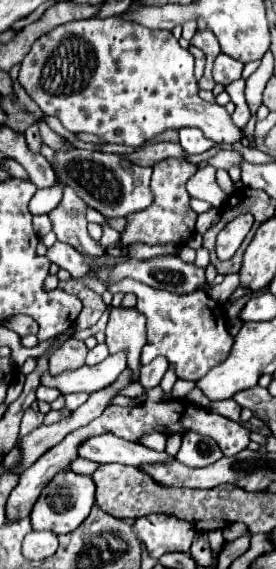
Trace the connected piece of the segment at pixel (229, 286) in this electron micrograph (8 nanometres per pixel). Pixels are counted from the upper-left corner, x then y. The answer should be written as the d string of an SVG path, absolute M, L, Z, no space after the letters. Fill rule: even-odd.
M238 273L229 274L220 285L212 285L208 295L212 299L216 299L216 303L226 303L230 299L230 295L238 289L238 283L240 283L238 281Z

